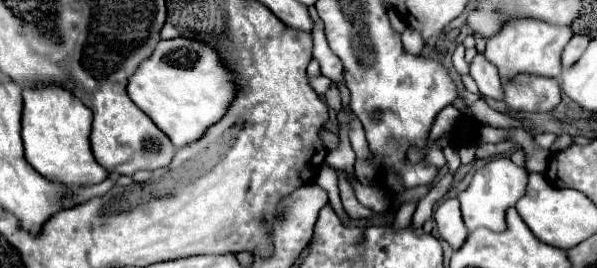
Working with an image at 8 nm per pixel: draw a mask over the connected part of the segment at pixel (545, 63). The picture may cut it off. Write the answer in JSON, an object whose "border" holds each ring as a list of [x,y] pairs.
{"border":[[[519,17],[519,19],[509,19],[503,23],[503,27],[489,37],[485,57],[497,65],[501,73],[507,73],[507,77],[515,77],[515,73],[535,73],[543,77],[559,77],[563,67],[561,67],[561,53],[563,47],[569,43],[573,37],[573,31],[569,25],[551,25],[539,19],[531,17]]]}

